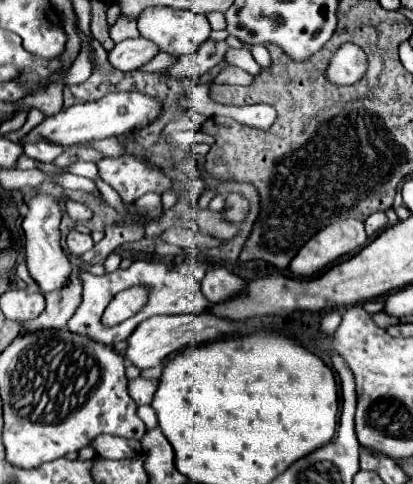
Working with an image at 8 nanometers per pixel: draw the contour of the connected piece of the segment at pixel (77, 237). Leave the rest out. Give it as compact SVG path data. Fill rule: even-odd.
M70 231L68 237L66 237L66 255L68 257L80 257L86 251L90 251L92 245L94 245L94 241L92 241L90 235L84 235L84 233L78 233L78 231Z

